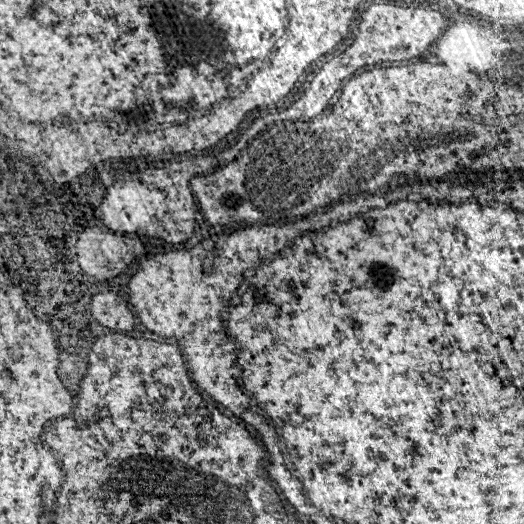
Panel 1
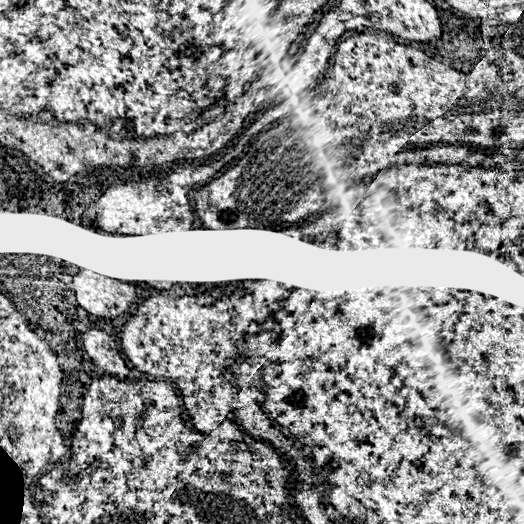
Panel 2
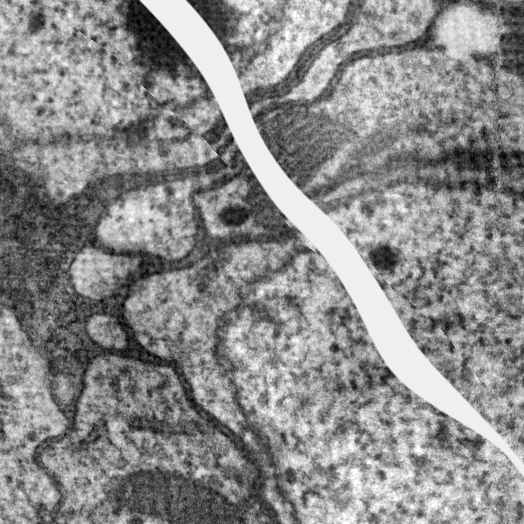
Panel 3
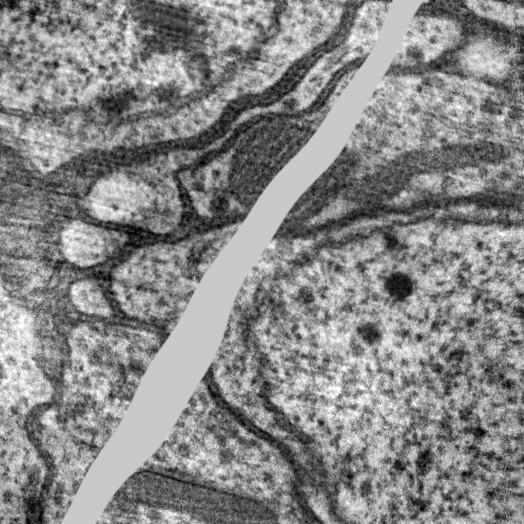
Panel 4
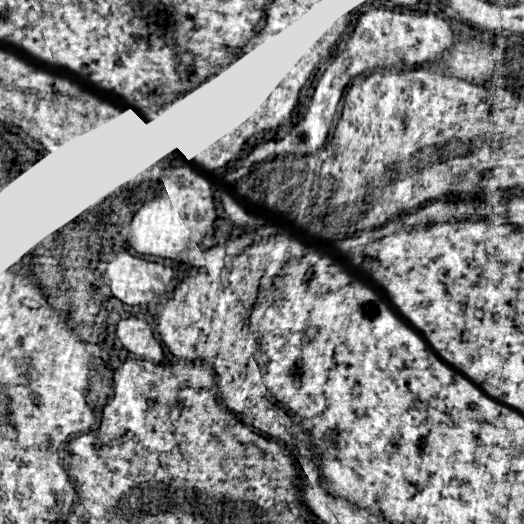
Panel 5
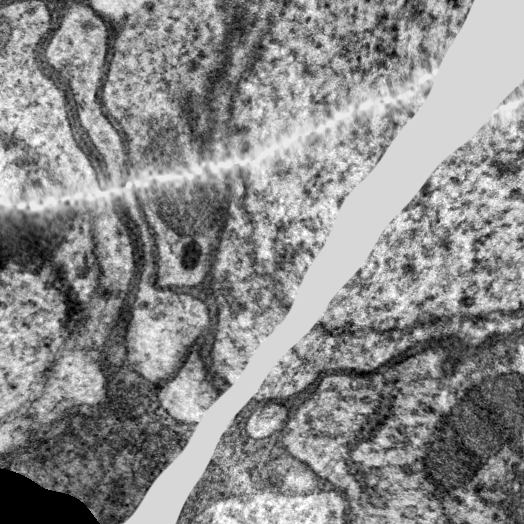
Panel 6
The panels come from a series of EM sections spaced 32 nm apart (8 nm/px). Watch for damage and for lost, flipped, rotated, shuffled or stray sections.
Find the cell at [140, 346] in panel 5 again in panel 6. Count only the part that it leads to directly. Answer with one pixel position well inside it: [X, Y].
[264, 421]

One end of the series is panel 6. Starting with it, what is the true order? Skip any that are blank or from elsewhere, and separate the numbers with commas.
6, 3, 1, 4, 5, 2

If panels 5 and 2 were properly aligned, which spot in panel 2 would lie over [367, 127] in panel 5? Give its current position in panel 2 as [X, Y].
[358, 77]

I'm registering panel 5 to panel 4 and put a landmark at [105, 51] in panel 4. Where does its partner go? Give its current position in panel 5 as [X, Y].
[88, 47]

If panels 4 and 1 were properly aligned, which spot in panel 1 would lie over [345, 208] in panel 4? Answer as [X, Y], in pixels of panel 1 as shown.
[327, 197]

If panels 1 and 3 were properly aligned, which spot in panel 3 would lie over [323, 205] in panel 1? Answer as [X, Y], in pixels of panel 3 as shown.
[323, 187]

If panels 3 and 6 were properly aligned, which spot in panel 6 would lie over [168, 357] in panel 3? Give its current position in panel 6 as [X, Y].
[313, 376]

